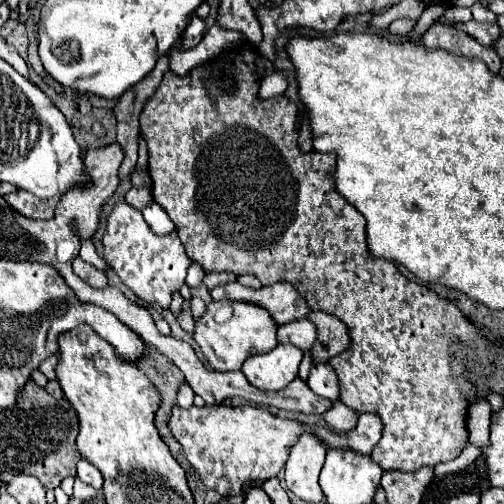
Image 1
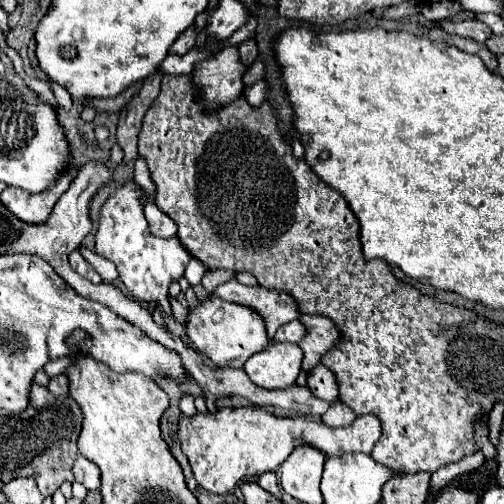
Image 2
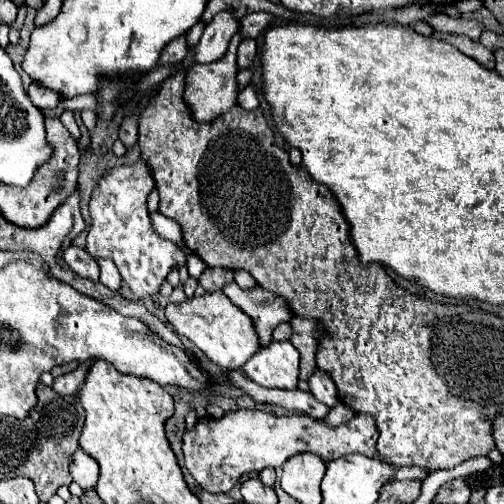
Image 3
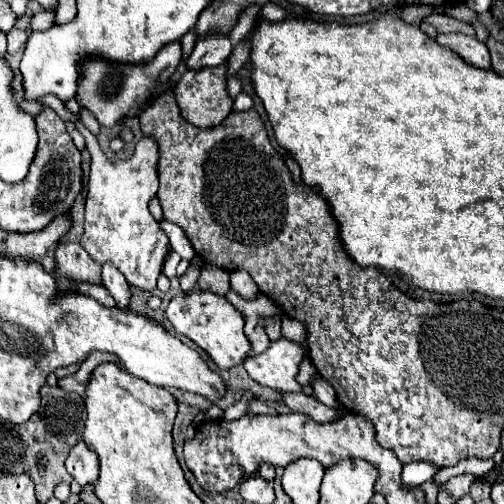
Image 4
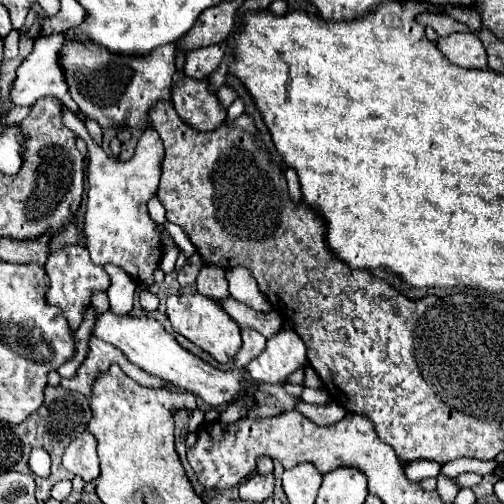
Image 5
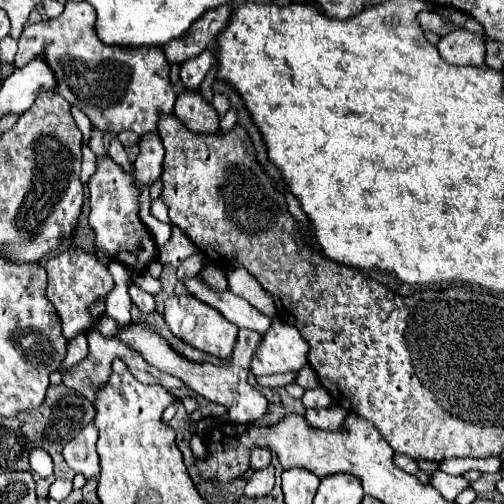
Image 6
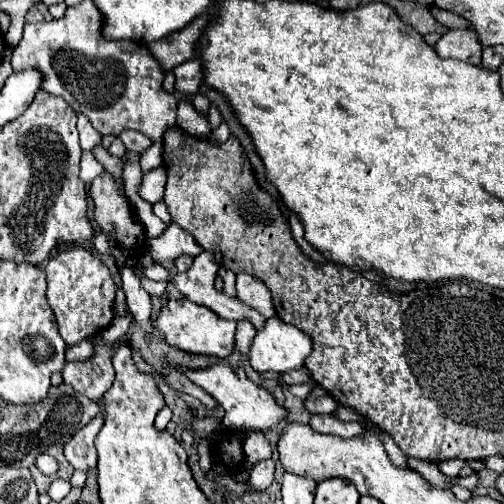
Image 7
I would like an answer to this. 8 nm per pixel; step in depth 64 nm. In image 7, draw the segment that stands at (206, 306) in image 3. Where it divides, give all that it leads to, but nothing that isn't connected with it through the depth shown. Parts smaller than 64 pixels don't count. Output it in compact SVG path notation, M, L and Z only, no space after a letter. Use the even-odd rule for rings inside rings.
M186 298L168 300L168 304L160 310L158 318L154 320L154 326L160 334L164 334L164 342L168 346L174 346L188 354L204 354L204 356L216 356L216 358L226 360L234 352L236 322L224 320L216 316L212 310L202 308Z

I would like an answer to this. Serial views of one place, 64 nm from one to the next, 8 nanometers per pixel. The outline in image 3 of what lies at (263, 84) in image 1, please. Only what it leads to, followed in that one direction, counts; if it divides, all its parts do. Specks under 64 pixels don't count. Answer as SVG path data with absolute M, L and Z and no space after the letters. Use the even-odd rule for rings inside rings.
M246 86L246 88L238 94L238 104L240 104L244 110L254 110L254 108L258 108L258 98L256 98L256 92L254 92L254 86Z

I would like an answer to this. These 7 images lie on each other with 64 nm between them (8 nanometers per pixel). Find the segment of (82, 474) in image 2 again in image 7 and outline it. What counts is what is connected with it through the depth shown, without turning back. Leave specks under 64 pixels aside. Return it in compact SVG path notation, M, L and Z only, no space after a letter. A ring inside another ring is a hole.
M98 414L80 432L76 432L76 436L64 446L64 456L74 468L96 472L98 458L96 458L94 440L96 440L102 424L104 424L104 418L102 418L102 414Z

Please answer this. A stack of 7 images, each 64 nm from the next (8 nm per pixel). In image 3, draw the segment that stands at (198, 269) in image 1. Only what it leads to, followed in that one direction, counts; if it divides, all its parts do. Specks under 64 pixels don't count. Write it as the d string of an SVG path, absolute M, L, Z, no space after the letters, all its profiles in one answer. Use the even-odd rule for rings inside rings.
M190 254L188 256L188 274L190 276L196 276L198 278L204 272L204 268L206 268L206 264L196 254Z

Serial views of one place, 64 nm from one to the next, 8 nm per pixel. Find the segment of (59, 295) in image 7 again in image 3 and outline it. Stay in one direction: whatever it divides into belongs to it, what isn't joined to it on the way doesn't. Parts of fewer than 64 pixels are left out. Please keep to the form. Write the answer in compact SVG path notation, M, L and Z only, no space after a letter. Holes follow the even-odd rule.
M76 244L68 246L62 252L62 260L68 264L68 268L78 274L80 278L88 278L98 282L98 262L92 260L92 256L88 256L88 252Z

